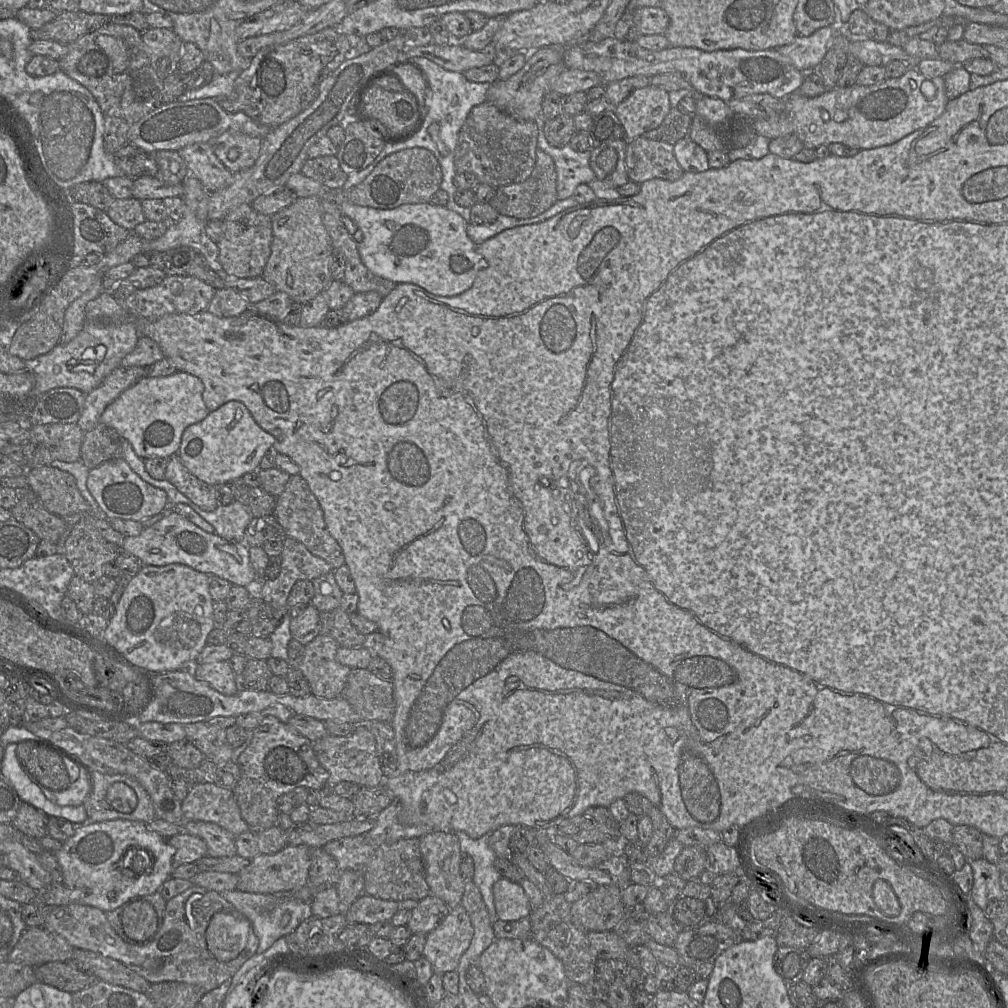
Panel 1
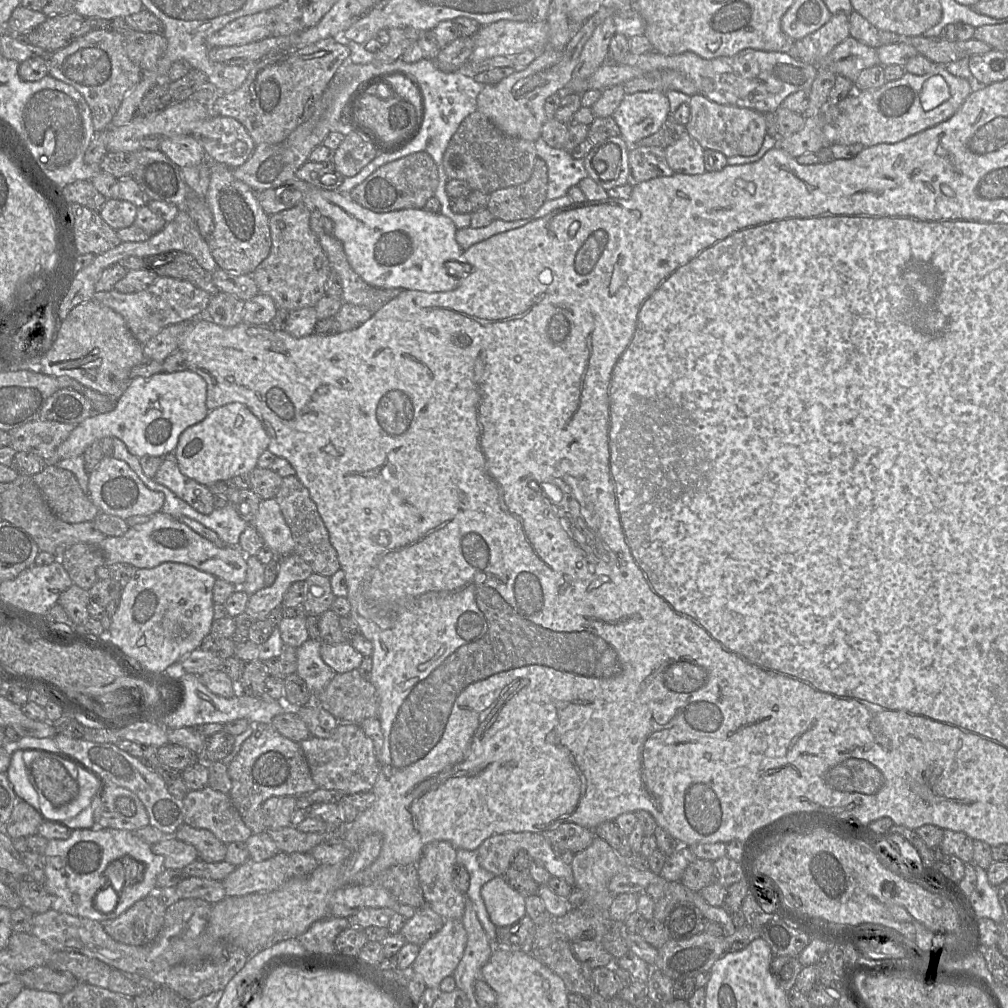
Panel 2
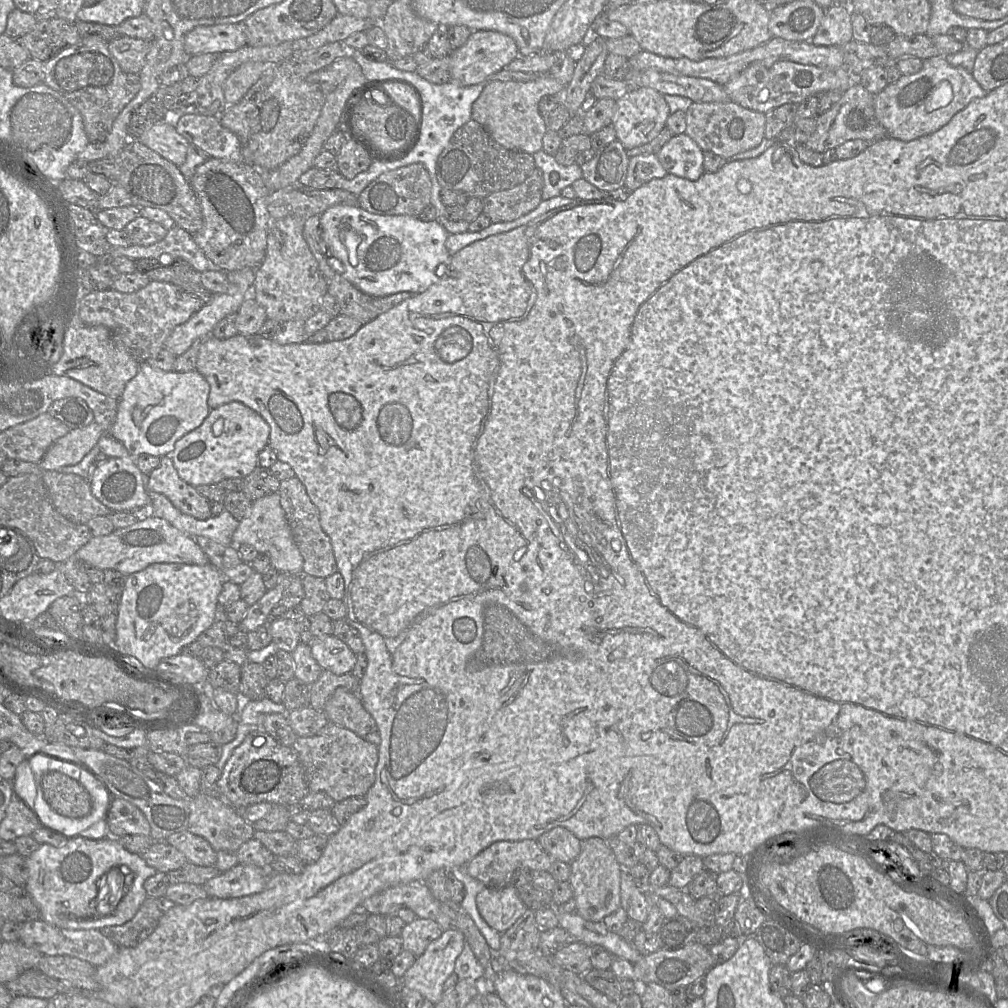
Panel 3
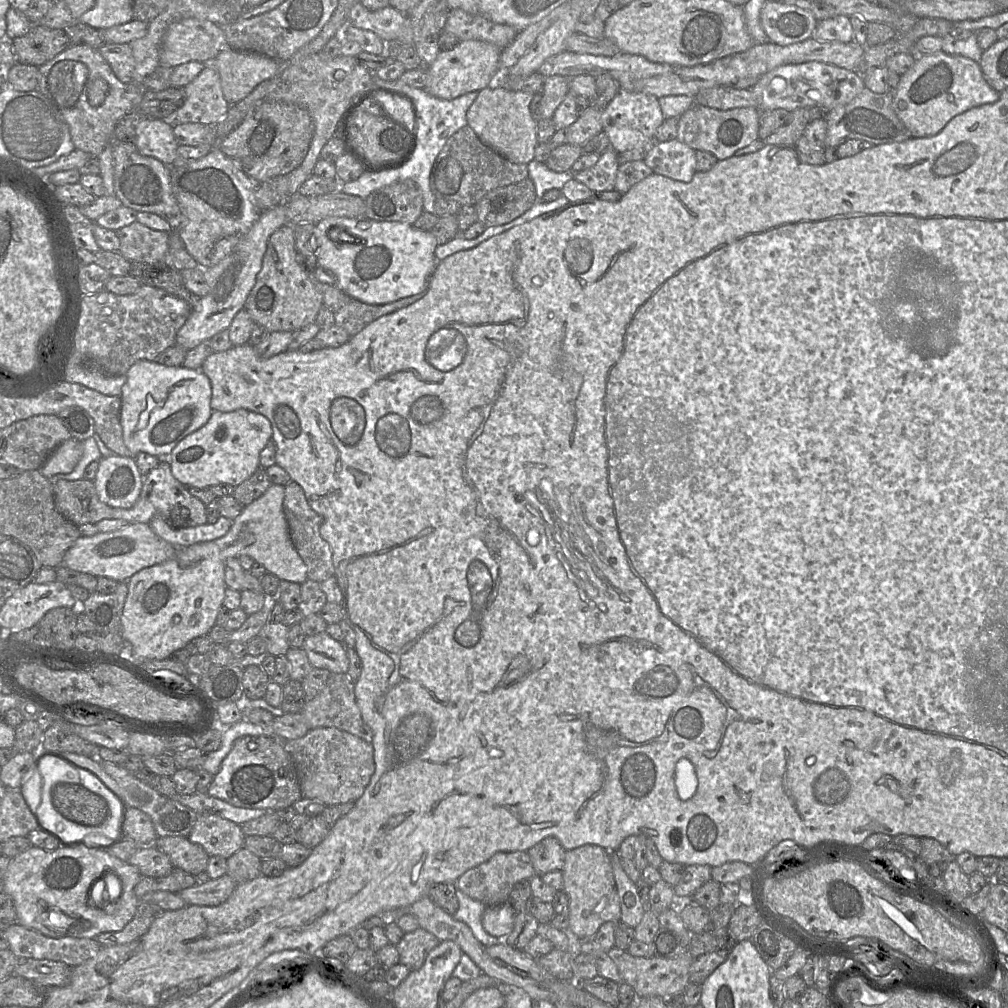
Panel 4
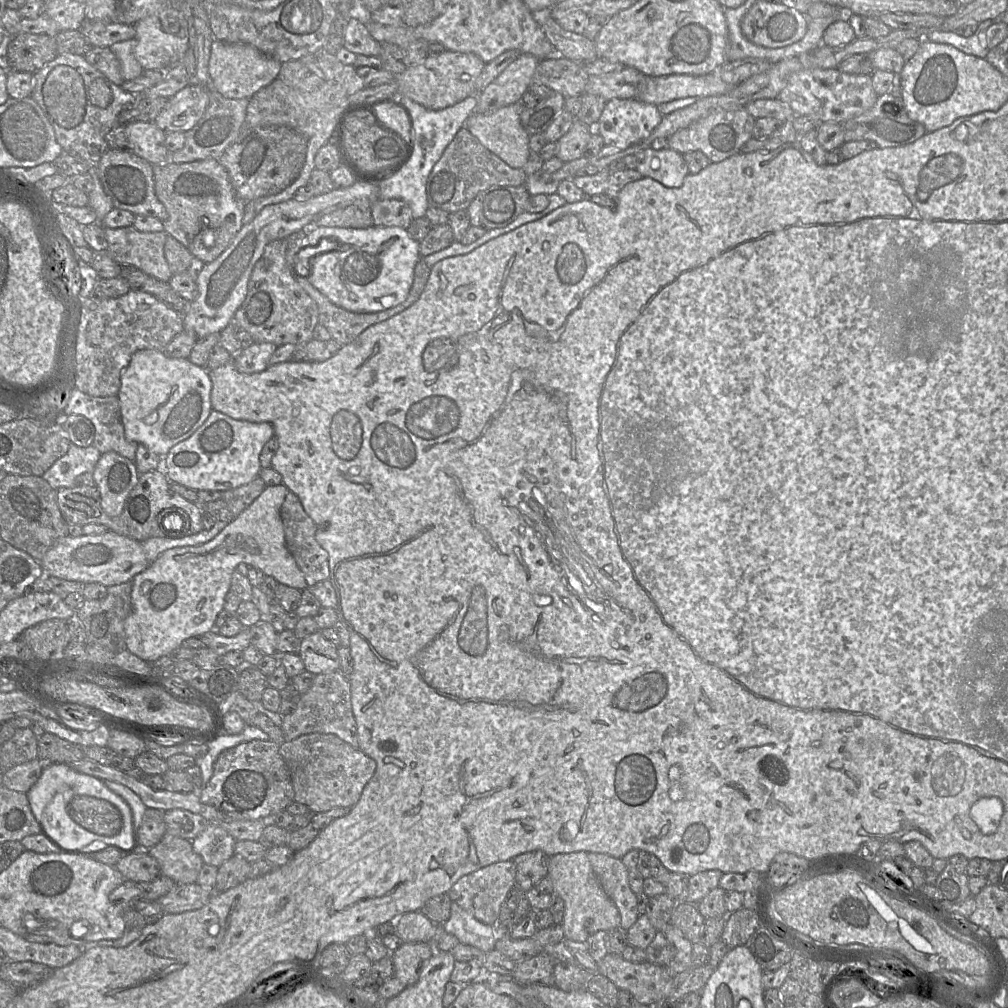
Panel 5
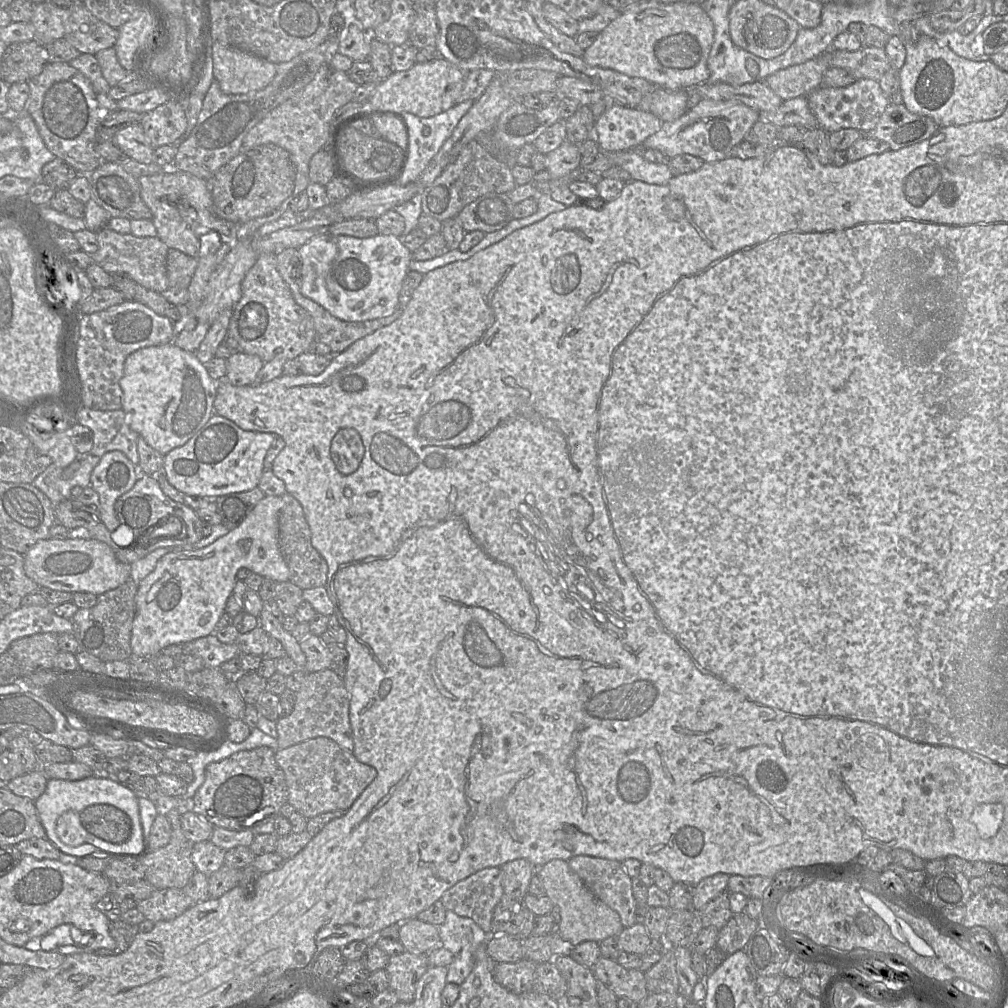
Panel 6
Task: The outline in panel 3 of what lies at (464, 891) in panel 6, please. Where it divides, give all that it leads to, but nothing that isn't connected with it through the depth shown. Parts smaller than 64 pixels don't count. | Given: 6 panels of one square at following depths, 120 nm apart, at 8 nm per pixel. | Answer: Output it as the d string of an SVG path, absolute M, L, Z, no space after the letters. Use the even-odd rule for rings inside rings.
M534 839L520 841L497 841L482 850L467 864L468 874L482 882L485 887L504 888L511 884L513 872L519 866L530 870L548 871L555 860Z

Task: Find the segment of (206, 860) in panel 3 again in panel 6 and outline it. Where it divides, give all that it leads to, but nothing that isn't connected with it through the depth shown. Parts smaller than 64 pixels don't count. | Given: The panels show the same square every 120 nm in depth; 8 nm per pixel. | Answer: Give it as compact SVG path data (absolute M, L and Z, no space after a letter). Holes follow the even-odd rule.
M178 810L161 811L165 813L171 826L169 843L155 851L140 855L145 869L145 877L156 890L182 889L196 868L192 862L193 843L185 836Z

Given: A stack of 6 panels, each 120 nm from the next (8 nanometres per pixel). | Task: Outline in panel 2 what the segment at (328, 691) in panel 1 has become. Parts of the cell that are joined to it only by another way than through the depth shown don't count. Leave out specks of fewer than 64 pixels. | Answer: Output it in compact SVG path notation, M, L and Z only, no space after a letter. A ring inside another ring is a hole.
M309 638L306 642L304 642L300 647L297 648L297 672L296 673L305 681L308 689L314 695L314 702L315 702L315 695L323 691L336 675L336 672L330 666L328 666L321 658L320 655L321 646L322 646L321 641L312 640Z

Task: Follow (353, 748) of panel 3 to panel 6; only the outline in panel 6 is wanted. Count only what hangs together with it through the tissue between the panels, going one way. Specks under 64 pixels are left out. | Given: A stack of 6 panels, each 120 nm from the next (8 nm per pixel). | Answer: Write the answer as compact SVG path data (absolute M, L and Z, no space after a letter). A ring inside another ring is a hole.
M324 736L278 749L275 759L285 774L288 803L306 819L330 811L347 811L377 776L374 767L358 761L351 751Z

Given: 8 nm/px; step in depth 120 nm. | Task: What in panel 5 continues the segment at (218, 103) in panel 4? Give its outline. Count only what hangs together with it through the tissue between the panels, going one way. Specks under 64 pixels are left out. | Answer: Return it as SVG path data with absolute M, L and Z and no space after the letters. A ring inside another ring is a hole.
M187 85L168 99L154 123L166 133L187 132L205 113L209 96L210 87Z

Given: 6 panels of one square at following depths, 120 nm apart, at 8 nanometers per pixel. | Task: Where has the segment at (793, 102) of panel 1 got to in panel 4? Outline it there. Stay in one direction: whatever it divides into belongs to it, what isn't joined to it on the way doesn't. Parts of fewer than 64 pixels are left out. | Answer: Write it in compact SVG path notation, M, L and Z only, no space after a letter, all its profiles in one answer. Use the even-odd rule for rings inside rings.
M940 50L917 55L913 66L901 75L892 104L911 137L921 138L936 135L956 115L977 106L994 103L999 97L1000 92L985 80L979 63Z

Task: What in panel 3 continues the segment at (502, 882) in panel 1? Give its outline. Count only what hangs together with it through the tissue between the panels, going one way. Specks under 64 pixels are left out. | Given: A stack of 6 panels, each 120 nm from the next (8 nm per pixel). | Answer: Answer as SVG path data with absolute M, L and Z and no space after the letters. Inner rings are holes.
M512 885L485 887L477 894L476 905L485 922L500 934L510 929L528 909Z

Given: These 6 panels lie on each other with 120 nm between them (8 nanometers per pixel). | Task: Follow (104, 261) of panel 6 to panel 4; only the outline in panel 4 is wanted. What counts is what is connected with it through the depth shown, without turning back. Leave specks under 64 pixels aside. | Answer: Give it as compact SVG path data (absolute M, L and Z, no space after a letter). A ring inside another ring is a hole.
M138 221L115 231L120 241L118 252L128 261L164 264L169 250L169 233L153 230Z

